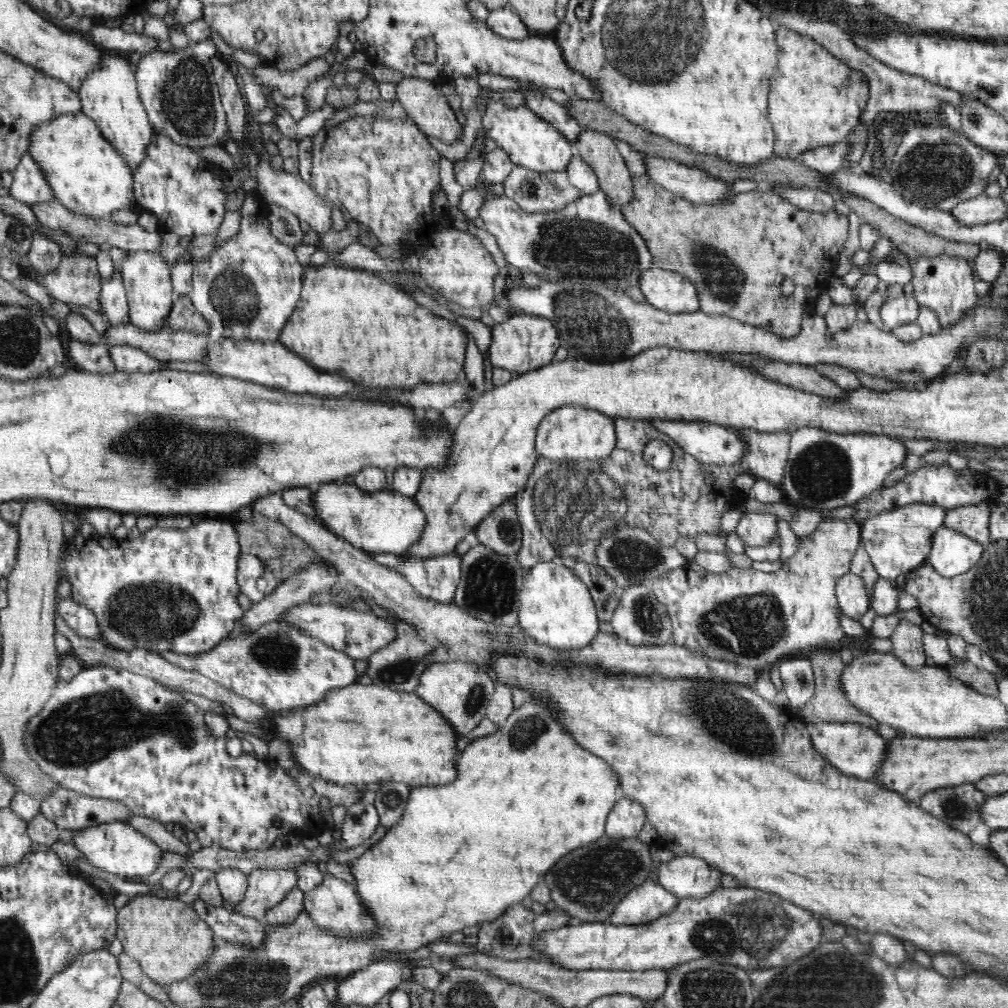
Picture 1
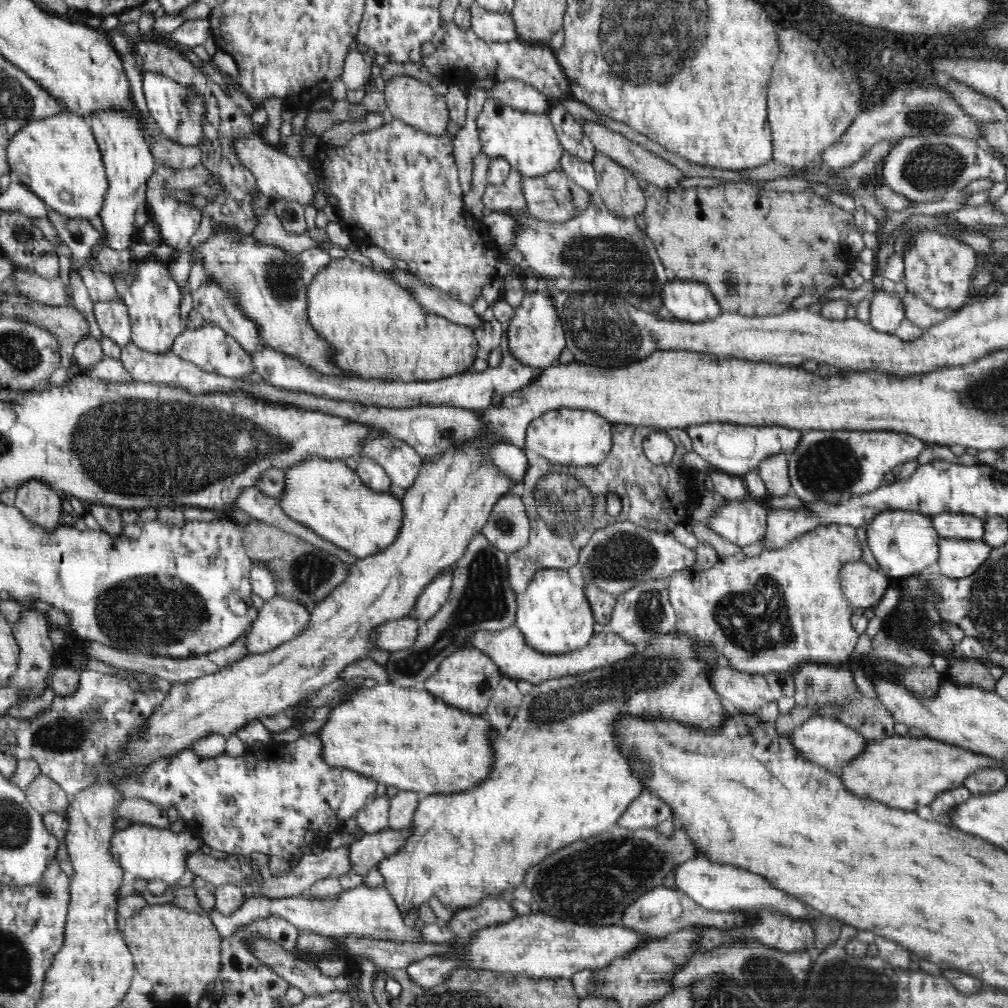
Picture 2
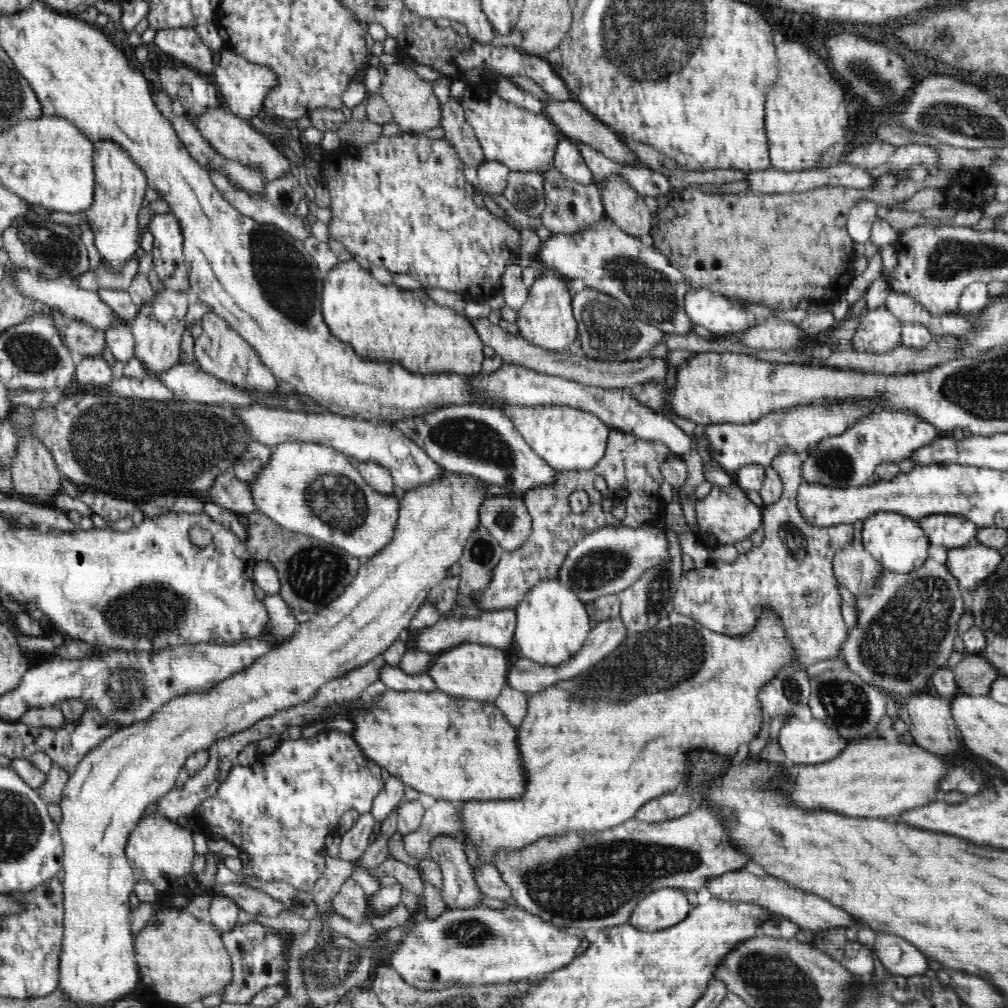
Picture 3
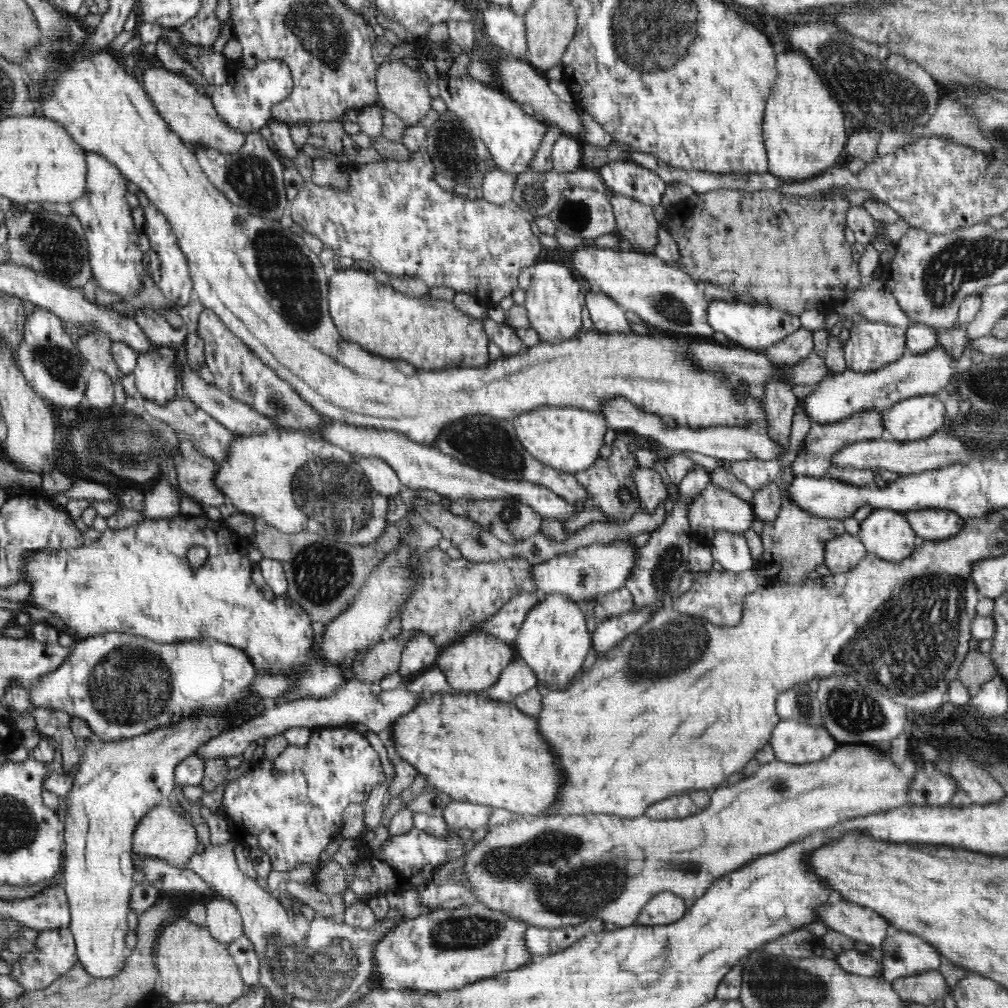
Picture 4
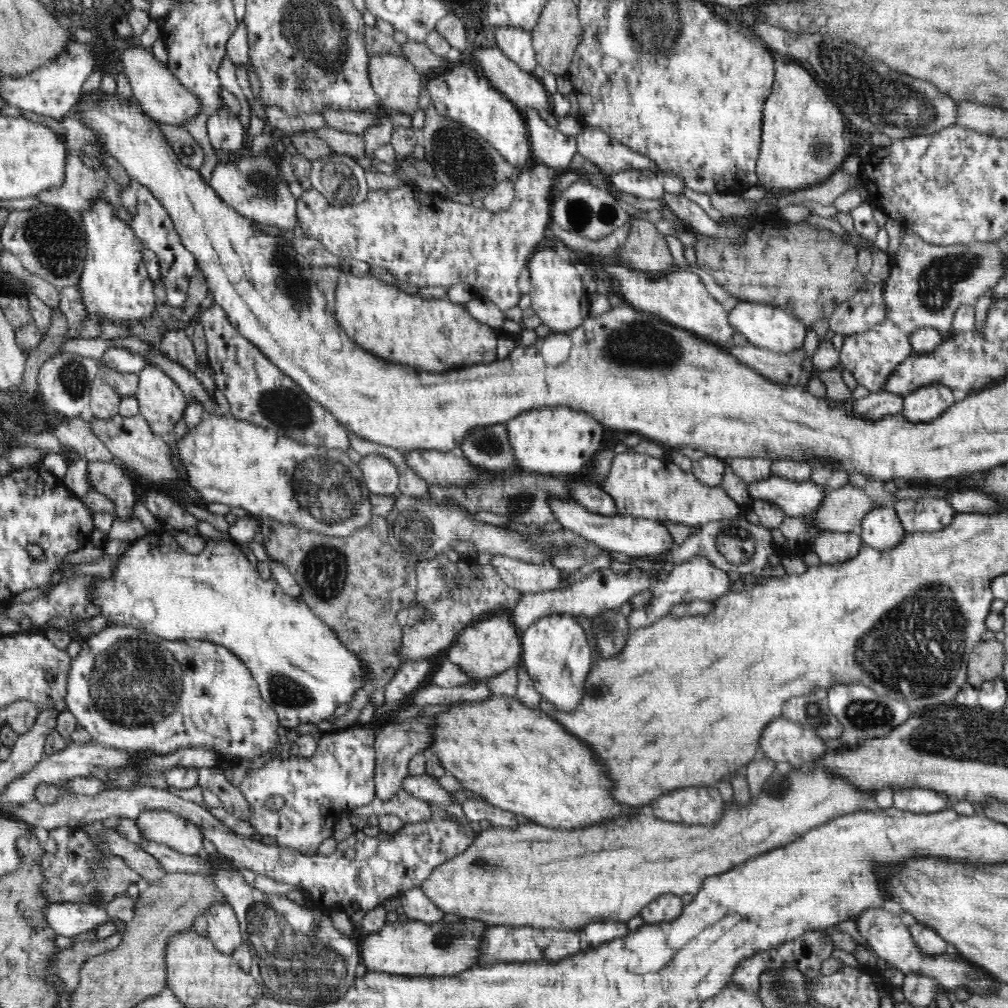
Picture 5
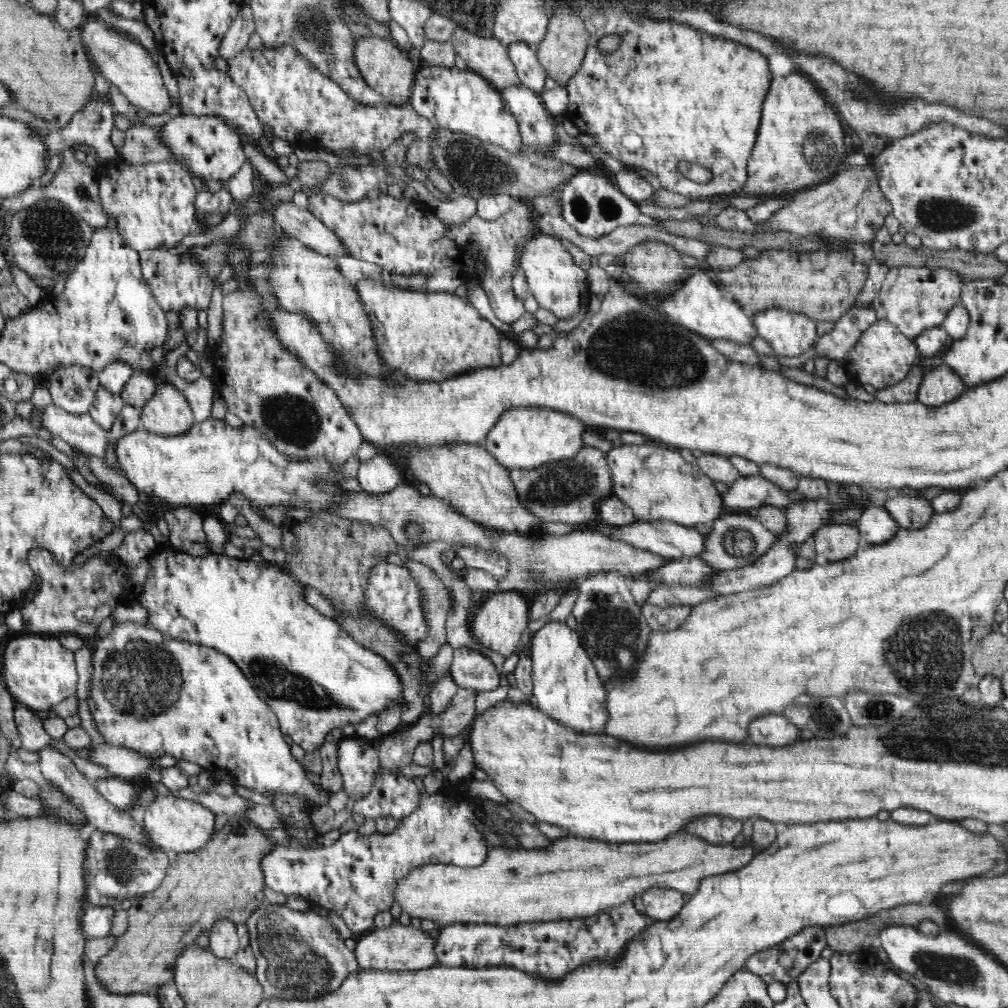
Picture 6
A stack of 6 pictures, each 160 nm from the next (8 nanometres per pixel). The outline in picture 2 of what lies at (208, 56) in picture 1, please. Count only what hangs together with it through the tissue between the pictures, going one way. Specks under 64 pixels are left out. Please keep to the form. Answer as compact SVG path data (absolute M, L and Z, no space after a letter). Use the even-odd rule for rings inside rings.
M145 71L143 82L148 110L164 135L182 146L198 145L204 134L202 118L206 114L206 107L204 107L205 98L202 94L205 91L199 92L199 90L195 90L194 86L185 88L174 79L168 78L168 75L152 71Z

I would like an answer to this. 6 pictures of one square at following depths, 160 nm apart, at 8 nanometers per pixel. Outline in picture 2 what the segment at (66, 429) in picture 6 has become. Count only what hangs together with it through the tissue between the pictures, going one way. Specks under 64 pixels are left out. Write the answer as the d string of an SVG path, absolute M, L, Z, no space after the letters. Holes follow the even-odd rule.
M250 486L250 488L244 489L238 496L233 509L237 508L248 513L252 520L257 519L267 522L268 525L278 526L284 533L294 534L294 536L310 542L319 549L324 549L350 567L358 562L358 558L355 558L348 551L338 548L334 543L326 541L310 528L306 528L290 518L290 515L284 513L276 499L268 497L258 487Z

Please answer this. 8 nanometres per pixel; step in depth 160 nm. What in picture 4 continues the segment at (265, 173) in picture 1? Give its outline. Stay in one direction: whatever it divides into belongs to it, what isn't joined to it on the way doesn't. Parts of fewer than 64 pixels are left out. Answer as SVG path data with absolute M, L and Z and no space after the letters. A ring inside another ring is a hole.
M154 65L145 70L138 79L142 80L142 87L154 103L154 108L186 144L201 143L221 153L230 154L239 152L244 146L247 135L230 127L224 119L220 118L209 96L198 94L198 90L190 84L186 76Z

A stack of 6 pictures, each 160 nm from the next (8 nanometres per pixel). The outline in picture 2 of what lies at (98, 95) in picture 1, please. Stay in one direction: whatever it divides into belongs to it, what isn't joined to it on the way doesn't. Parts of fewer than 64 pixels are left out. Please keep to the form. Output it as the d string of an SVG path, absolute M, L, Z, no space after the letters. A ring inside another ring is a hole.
M97 110L88 119L102 153L108 179L108 192L98 212L107 237L103 242L114 250L124 250L137 241L140 229L134 221L134 213L138 205L145 202L147 182L154 172L155 158L140 121L128 111Z

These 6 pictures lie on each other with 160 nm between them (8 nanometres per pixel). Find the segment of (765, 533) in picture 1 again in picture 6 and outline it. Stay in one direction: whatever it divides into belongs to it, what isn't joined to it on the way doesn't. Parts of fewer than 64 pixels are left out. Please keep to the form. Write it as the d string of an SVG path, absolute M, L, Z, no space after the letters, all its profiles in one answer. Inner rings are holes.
M648 442L641 446L613 448L605 453L612 474L612 493L628 506L637 519L645 521L672 521L676 524L693 527L694 524L710 524L722 514L726 514L723 496L714 487L713 481L700 471L697 464L688 464L679 451L660 442Z

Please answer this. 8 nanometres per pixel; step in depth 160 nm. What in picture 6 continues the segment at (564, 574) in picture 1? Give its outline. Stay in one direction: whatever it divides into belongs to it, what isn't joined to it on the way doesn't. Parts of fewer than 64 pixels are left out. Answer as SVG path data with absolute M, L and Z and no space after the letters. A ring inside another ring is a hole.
M551 621L534 632L529 640L533 704L554 721L579 733L603 734L608 721L606 691L590 655L582 646L580 635L560 621Z

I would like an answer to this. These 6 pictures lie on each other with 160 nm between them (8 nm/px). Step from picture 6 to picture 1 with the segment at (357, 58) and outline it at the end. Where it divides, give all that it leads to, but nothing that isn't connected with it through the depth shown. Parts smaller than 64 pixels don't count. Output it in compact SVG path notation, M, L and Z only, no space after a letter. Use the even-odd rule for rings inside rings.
M408 77L396 85L399 102L407 113L407 118L419 126L419 129L432 137L440 138L444 144L454 144L462 136L462 125L456 119L456 112L449 106L446 96L441 92L439 83L428 79Z

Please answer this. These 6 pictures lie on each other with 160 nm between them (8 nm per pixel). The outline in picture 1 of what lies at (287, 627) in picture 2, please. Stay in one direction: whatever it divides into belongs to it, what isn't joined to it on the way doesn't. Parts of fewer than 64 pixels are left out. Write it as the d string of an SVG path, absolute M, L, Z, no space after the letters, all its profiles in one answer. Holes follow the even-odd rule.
M304 603L294 608L288 608L284 614L280 614L276 621L284 621L292 627L298 627L310 636L319 638L330 648L342 651L353 659L367 659L378 649L386 646L397 637L398 623L388 619L377 617L368 610L348 609L348 607L338 607L334 604L314 605Z

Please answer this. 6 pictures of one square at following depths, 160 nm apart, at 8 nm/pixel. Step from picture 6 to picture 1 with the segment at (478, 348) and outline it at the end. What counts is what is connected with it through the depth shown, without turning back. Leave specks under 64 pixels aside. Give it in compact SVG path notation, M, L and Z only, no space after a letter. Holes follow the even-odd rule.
M336 258L327 260L323 265L311 267L303 271L302 290L299 301L294 307L294 312L285 322L285 327L279 334L278 342L281 342L288 350L296 353L302 360L312 364L318 370L326 370L326 374L346 374L350 382L362 382L362 386L403 387L405 390L418 384L434 384L444 382L454 382L461 379L462 370L465 363L467 334L466 329L458 323L449 321L432 313L428 308L414 301L412 295L406 294L402 288L385 281L382 277L364 269L343 266Z

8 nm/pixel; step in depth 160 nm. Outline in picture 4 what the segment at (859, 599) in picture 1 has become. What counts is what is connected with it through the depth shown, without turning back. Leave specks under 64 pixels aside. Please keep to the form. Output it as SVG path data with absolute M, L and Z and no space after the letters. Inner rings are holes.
M849 532L826 542L824 562L832 574L850 573L869 554L863 542Z

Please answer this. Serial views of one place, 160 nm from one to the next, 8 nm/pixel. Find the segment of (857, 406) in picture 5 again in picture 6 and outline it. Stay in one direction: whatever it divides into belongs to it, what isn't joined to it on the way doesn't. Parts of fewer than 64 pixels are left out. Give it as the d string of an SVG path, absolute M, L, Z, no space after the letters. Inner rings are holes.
M920 356L910 368L910 372L906 374L906 378L903 378L898 384L888 386L885 389L877 389L875 400L888 404L916 401L920 382L922 382L923 374L926 373L923 366L919 364L921 360Z

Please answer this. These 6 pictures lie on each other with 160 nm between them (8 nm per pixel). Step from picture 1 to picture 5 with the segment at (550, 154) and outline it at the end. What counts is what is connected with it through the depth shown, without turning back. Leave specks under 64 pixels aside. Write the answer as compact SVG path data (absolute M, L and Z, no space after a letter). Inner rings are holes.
M457 65L448 68L440 76L429 80L425 86L432 106L444 116L462 123L488 141L516 170L522 171L531 162L532 154L526 121L512 102L508 101L482 74L466 70L466 66Z

